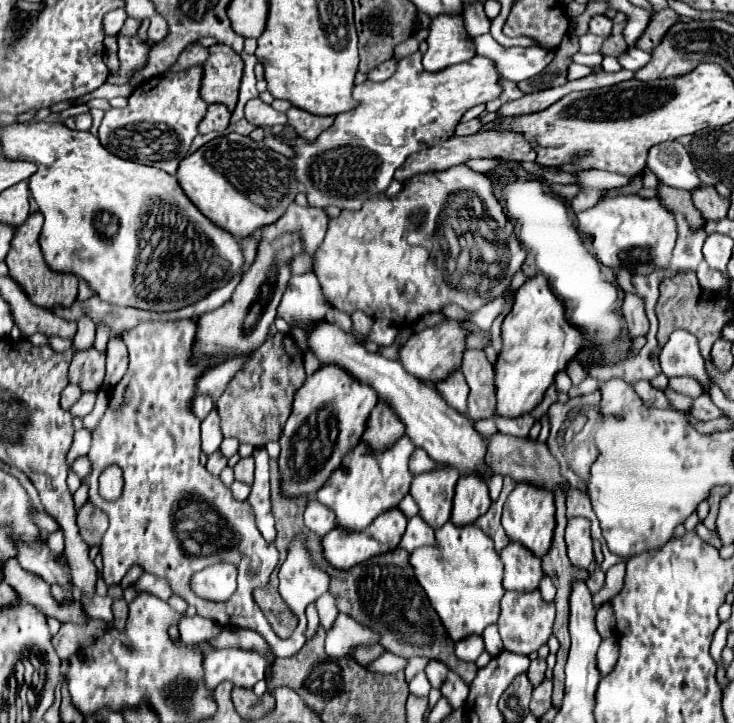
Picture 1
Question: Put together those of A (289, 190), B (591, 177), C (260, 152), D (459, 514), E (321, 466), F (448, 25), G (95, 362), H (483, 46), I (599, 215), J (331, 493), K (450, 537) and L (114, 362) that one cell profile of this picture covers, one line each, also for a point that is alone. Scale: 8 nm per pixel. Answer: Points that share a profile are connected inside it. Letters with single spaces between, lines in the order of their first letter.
A C
B
D
E
F
G
H
I
J
K
L

